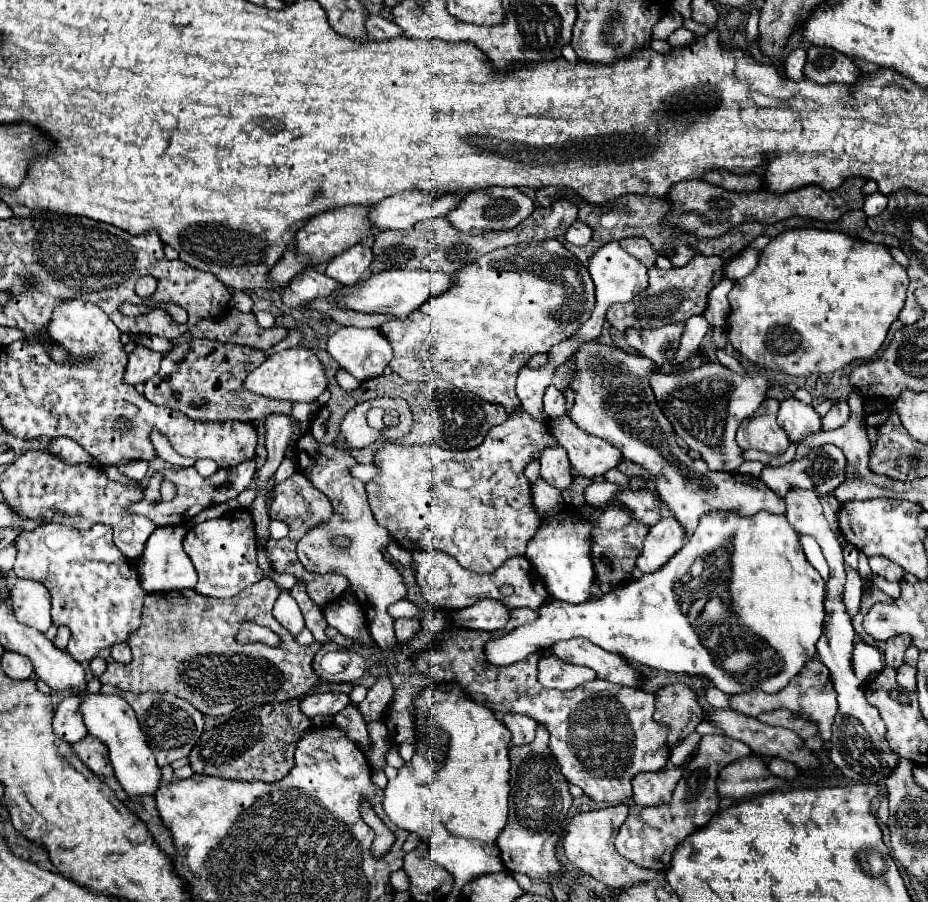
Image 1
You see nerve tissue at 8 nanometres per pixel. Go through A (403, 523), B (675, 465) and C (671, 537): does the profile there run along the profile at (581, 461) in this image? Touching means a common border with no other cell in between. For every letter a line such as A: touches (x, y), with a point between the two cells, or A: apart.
A: touches (552, 434)
B: touches (595, 435)
C: apart

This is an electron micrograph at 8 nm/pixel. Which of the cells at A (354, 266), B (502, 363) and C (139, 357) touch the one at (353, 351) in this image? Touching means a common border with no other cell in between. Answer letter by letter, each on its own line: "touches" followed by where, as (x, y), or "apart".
A: apart
B: touches (389, 343)
C: apart

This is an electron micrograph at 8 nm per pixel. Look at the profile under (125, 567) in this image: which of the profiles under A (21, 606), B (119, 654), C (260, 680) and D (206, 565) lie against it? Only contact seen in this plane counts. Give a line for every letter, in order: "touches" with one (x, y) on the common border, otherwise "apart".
A: touches (47, 591)
B: touches (117, 643)
C: touches (141, 618)
D: apart

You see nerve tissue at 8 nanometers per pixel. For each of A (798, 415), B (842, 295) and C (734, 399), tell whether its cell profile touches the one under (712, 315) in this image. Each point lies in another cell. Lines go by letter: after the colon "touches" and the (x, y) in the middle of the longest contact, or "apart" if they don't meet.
A: apart
B: touches (729, 304)
C: apart

